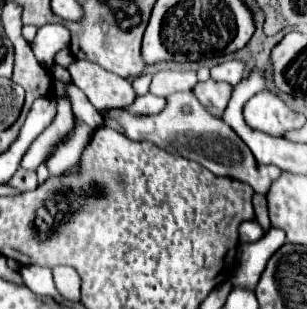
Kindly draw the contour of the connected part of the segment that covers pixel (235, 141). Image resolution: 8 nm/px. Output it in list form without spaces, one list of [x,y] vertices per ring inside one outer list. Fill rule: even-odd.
[[[192,91],[170,95],[166,99],[164,111],[158,113],[158,115],[140,117],[140,115],[130,115],[126,111],[110,111],[104,119],[110,119],[110,117],[120,121],[120,125],[126,129],[128,139],[152,141],[158,147],[162,147],[164,151],[168,151],[168,153],[176,153],[180,157],[198,161],[200,165],[204,165],[214,175],[226,175],[226,177],[232,177],[232,179],[240,179],[240,181],[248,183],[260,195],[266,195],[270,191],[270,185],[274,183],[274,179],[278,179],[278,175],[282,175],[282,171],[278,167],[260,165],[254,159],[252,151],[246,147],[246,143],[242,143],[242,139],[238,139],[236,131],[232,127],[228,127],[222,119],[212,117],[196,101]],[[182,105],[190,105],[192,113],[184,115]]]

